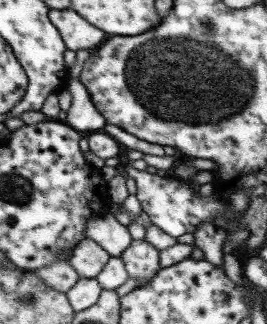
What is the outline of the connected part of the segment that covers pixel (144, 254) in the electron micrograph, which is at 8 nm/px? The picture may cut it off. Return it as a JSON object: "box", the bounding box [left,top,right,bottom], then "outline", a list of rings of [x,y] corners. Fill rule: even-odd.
{"box":[120,239,160,287],"outline":[[[144,239],[131,240],[120,253],[128,276],[134,276],[136,287],[143,287],[160,270],[158,250]]]}

